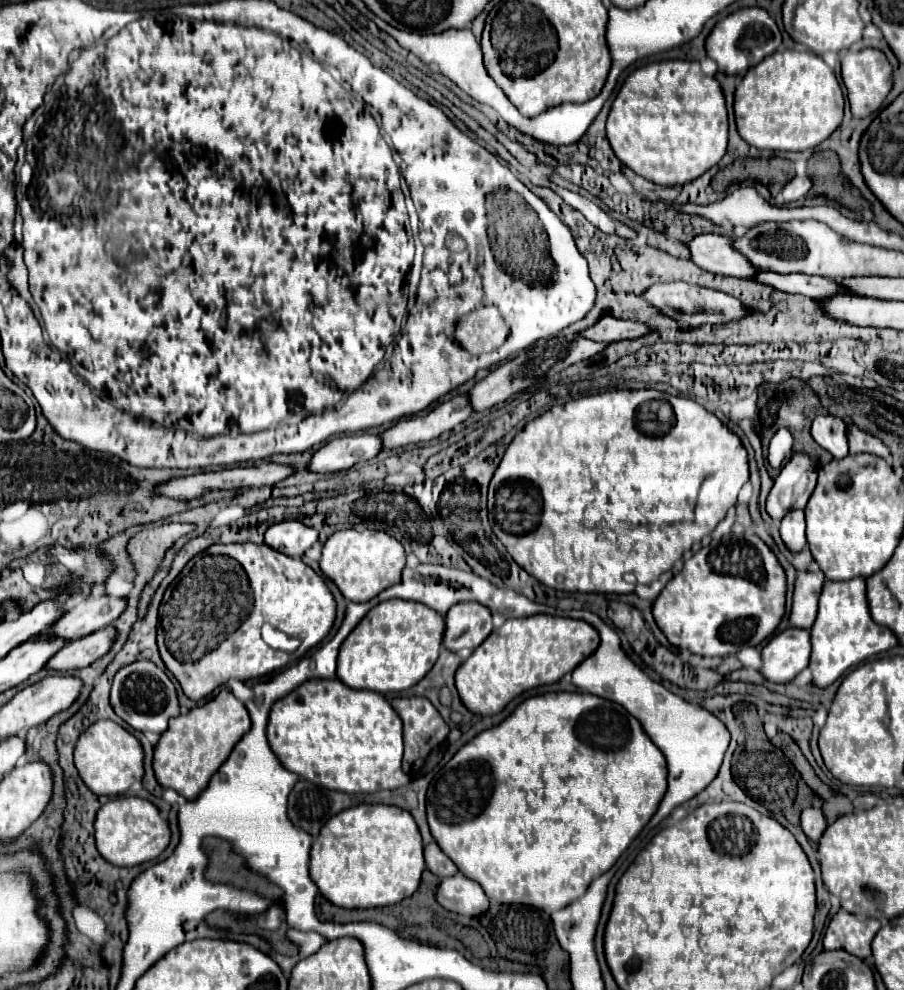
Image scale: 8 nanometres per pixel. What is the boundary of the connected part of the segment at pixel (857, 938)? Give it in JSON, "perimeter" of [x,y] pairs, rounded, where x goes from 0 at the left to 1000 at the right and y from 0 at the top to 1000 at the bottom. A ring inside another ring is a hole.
{"perimeter":[[[929,918],[912,944],[912,959],[934,959],[951,969],[962,967],[962,951],[973,938],[971,928],[949,928],[947,924]]]}

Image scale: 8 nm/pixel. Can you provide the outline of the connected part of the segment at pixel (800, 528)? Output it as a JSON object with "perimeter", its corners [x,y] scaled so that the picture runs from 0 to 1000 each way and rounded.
{"perimeter":[[[874,516],[863,530],[863,542],[867,551],[876,559],[885,559],[892,553],[892,526],[889,526],[889,516]]]}

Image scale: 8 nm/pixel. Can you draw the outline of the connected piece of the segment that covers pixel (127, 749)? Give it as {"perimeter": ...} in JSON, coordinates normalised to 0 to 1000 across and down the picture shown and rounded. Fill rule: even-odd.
{"perimeter":[[[126,728],[102,730],[86,746],[82,755],[82,773],[86,783],[93,787],[106,803],[135,803],[146,791],[157,789],[159,783],[159,759],[153,746]]]}

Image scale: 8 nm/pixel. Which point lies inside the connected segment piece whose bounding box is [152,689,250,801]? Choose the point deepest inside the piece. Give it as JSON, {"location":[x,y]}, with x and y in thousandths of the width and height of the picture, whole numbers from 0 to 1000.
{"location":[211,757]}

